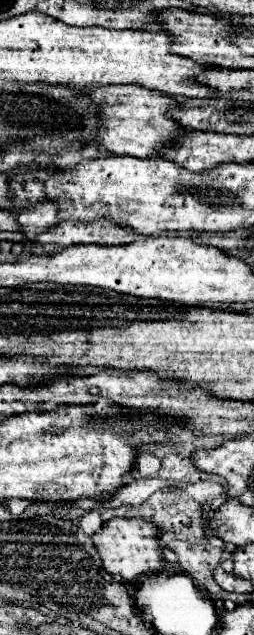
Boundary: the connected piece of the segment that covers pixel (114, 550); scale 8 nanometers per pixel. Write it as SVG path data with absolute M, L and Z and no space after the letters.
M110 519L104 527L92 535L92 541L104 561L104 569L112 575L120 575L126 581L138 581L146 575L162 573L166 567L164 551L160 547L160 529L144 519Z

